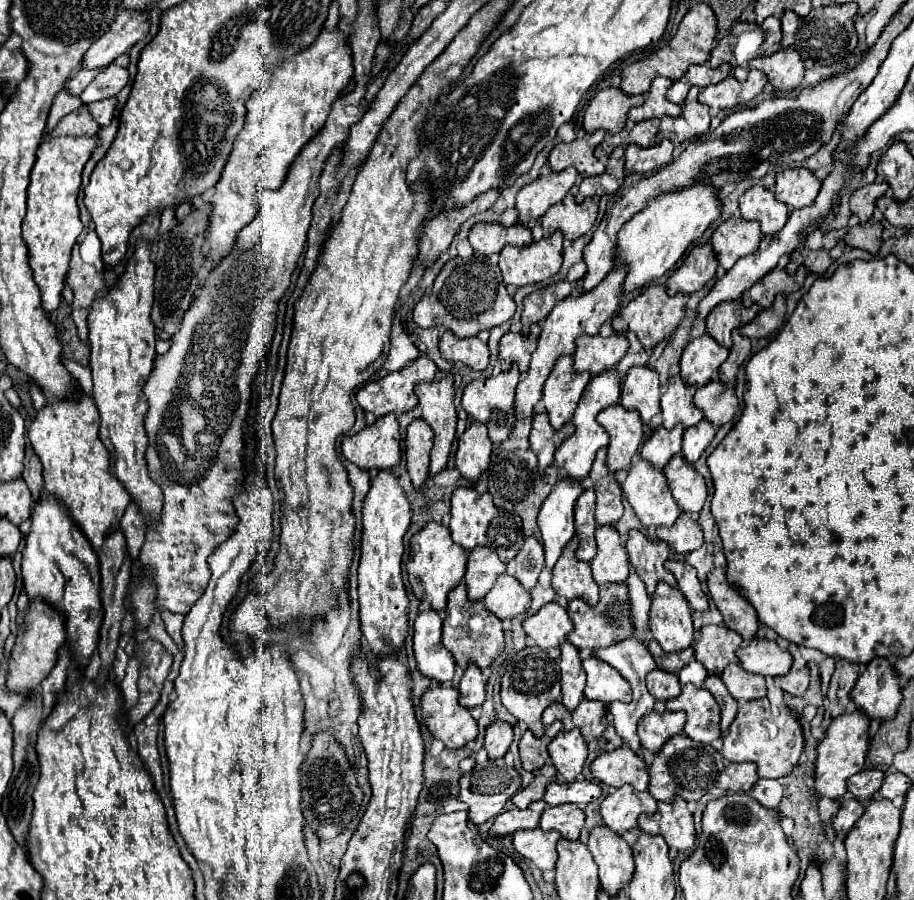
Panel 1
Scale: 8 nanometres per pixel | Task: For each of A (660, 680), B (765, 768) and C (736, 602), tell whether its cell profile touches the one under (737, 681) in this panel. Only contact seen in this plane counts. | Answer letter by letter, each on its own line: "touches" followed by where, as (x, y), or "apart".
A: apart
B: touches (752, 699)
C: apart

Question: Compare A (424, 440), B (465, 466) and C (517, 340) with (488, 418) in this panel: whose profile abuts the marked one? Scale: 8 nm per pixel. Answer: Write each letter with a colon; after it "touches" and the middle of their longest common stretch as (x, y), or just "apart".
A: apart
B: touches (487, 431)
C: touches (518, 368)

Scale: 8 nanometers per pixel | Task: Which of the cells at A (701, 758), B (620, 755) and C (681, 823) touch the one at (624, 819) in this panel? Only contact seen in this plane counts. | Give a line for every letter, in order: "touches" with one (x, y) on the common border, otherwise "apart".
A: touches (652, 795)
B: touches (632, 788)
C: touches (647, 815)

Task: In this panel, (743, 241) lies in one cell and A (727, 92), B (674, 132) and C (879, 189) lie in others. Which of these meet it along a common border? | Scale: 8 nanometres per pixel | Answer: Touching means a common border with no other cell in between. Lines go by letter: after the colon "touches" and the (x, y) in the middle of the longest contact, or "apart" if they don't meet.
A: apart
B: apart
C: apart

